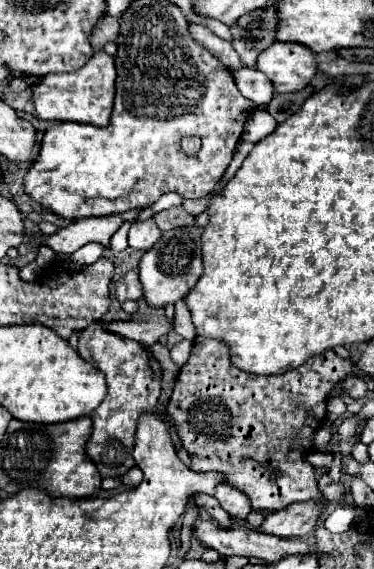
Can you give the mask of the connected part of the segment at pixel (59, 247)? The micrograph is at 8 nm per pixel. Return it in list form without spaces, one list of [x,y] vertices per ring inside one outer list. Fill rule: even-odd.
[[[130,210],[122,214],[110,214],[110,216],[100,216],[100,218],[82,218],[78,222],[72,222],[66,228],[60,228],[52,236],[40,236],[32,234],[30,244],[32,246],[48,246],[56,254],[72,254],[74,250],[82,248],[84,244],[98,242],[104,248],[110,246],[110,238],[114,232],[128,220],[134,222],[138,218],[140,210]]]

